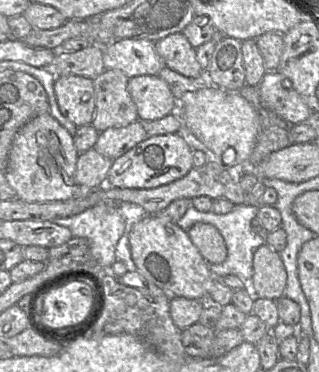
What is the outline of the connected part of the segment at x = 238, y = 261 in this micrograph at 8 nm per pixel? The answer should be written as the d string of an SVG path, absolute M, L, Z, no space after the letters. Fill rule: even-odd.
M192 204L185 214L176 222L183 230L190 229L195 223L203 222L214 225L224 238L227 248L227 257L220 264L210 264L209 268L213 276L221 278L226 275L237 275L248 283L253 275L253 256L255 251L265 242L265 233L251 227L251 220L256 217L259 207L256 205L240 204L225 214L216 214L211 211L202 212L197 210Z

